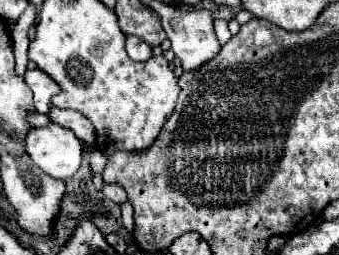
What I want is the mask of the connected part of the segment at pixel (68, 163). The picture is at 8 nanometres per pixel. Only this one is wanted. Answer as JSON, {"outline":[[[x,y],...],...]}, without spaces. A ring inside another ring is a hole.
{"outline":[[[46,124],[42,128],[30,128],[24,142],[32,162],[52,178],[68,180],[82,164],[82,142],[64,126]]]}

